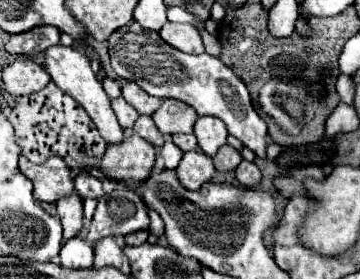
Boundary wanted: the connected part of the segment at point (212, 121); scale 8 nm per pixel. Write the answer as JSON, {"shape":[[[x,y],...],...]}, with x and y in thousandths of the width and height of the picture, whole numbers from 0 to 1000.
{"shape":[[[556,416],[544,430],[544,452],[539,452],[539,487],[550,495],[550,530],[567,552],[594,559],[606,545],[606,530],[628,516],[633,466],[611,423]]]}

